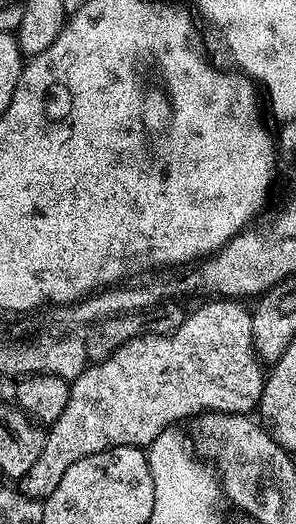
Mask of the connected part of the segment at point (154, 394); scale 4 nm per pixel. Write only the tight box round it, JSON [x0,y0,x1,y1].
[18,297,266,501]

